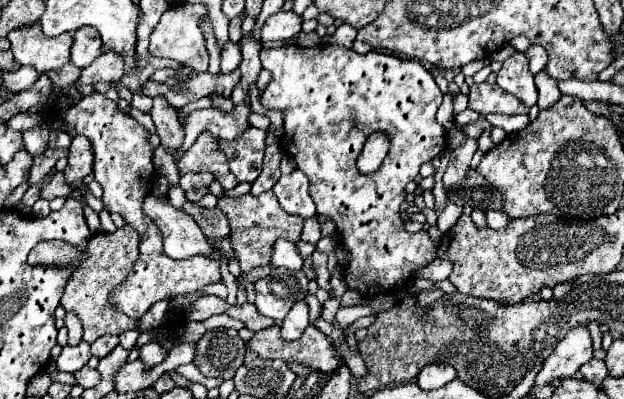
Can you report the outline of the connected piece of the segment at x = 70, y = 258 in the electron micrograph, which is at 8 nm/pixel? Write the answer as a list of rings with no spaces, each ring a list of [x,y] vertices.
[[[124,225],[116,229],[114,233],[94,233],[86,241],[86,249],[80,251],[76,245],[68,245],[66,241],[40,241],[28,255],[30,265],[42,265],[42,267],[66,267],[76,265],[72,269],[72,277],[66,283],[64,295],[60,299],[60,305],[66,311],[74,311],[84,327],[84,341],[94,343],[98,337],[110,333],[110,335],[122,335],[124,331],[138,329],[138,319],[126,317],[122,311],[118,311],[112,301],[110,293],[122,285],[128,277],[128,271],[134,267],[134,261],[138,259],[138,243],[140,237],[134,233],[130,225]]]

